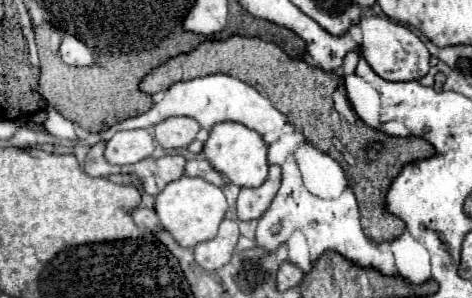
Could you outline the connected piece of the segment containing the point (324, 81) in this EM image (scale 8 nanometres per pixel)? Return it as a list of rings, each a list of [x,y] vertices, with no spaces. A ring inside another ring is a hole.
[[[232,35],[226,41],[204,41],[194,51],[178,55],[168,59],[164,65],[150,71],[140,81],[140,91],[154,95],[158,91],[168,89],[170,85],[178,81],[188,81],[212,73],[226,73],[232,75],[252,87],[256,87],[260,93],[264,93],[272,105],[288,117],[288,121],[304,133],[304,137],[320,151],[328,153],[332,159],[336,159],[350,181],[350,187],[356,195],[362,227],[364,233],[374,241],[392,241],[402,235],[404,223],[390,215],[386,211],[386,191],[392,183],[392,179],[400,173],[400,169],[406,163],[426,159],[434,153],[434,147],[420,139],[420,137],[392,137],[386,133],[380,133],[378,129],[372,129],[368,125],[360,125],[360,119],[350,123],[346,117],[342,117],[334,109],[332,93],[340,85],[340,77],[332,77],[330,73],[316,69],[308,65],[306,61],[288,57],[276,43],[262,41],[258,37],[240,37]],[[334,141],[340,141],[340,149],[334,145]]]

